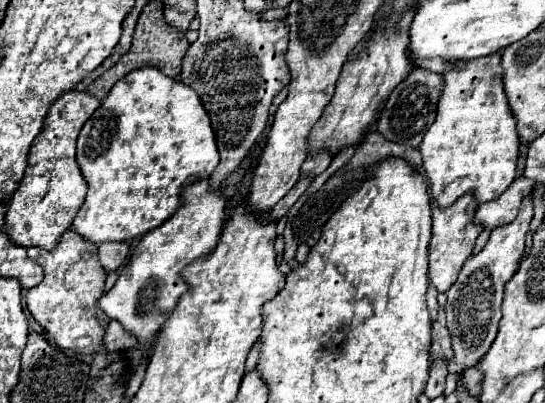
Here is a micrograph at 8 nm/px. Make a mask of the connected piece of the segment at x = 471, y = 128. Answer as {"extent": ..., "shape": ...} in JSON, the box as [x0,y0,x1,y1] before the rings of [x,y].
{"extent":[420,52,520,208],"shape":[[[496,52],[470,62],[450,62],[450,68],[442,72],[444,88],[438,114],[420,144],[430,194],[440,208],[454,204],[470,190],[474,190],[478,202],[494,200],[516,178],[520,138],[502,90],[500,58],[502,54]]]}

